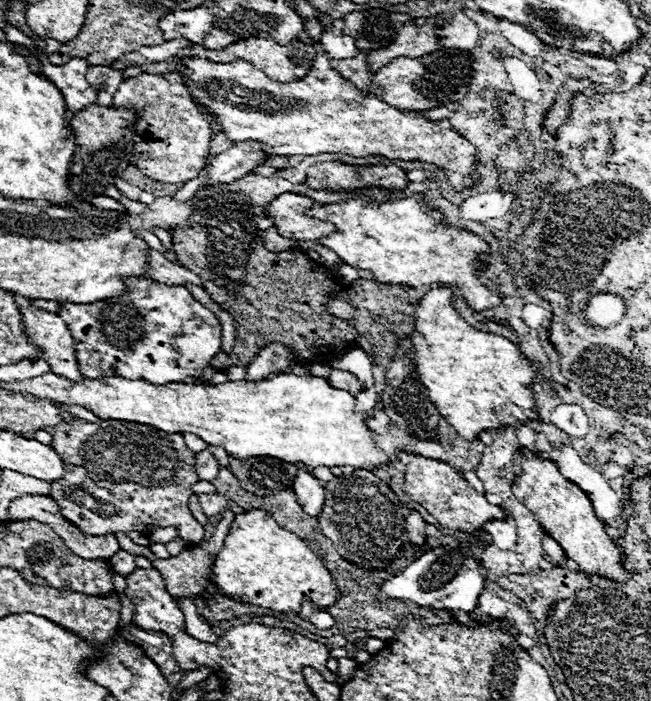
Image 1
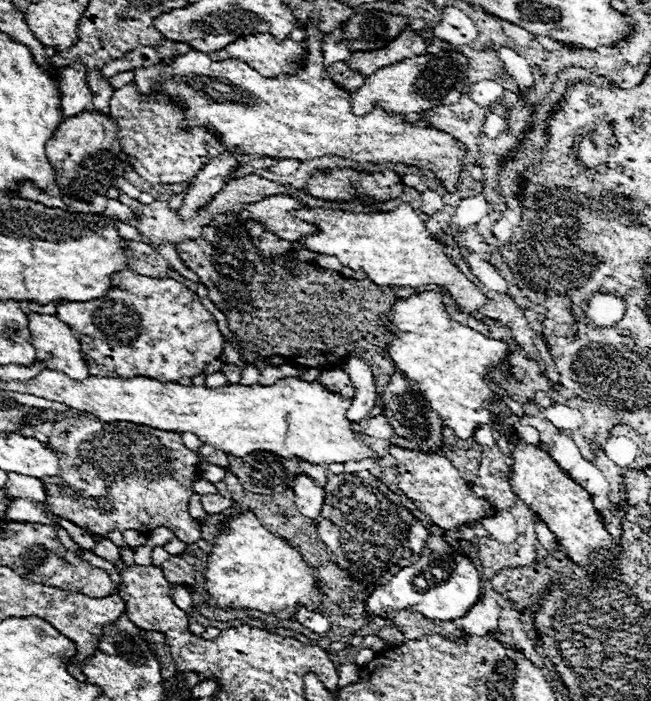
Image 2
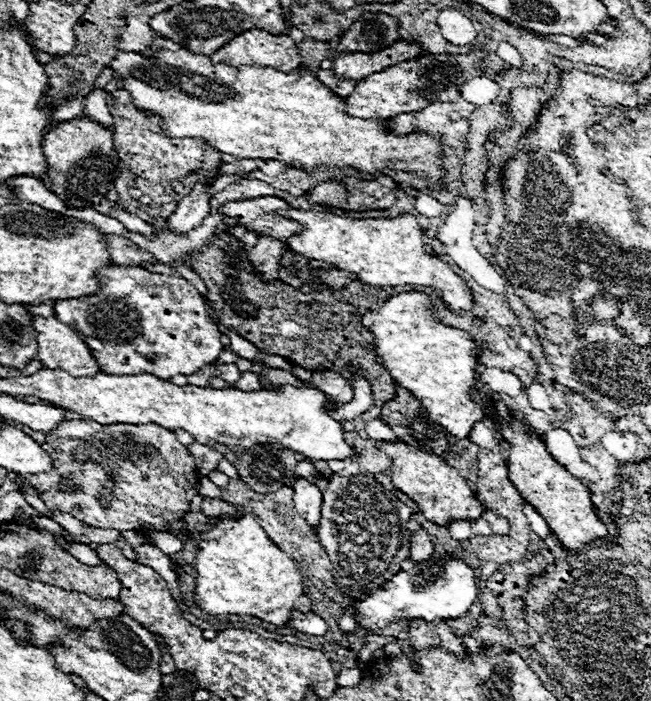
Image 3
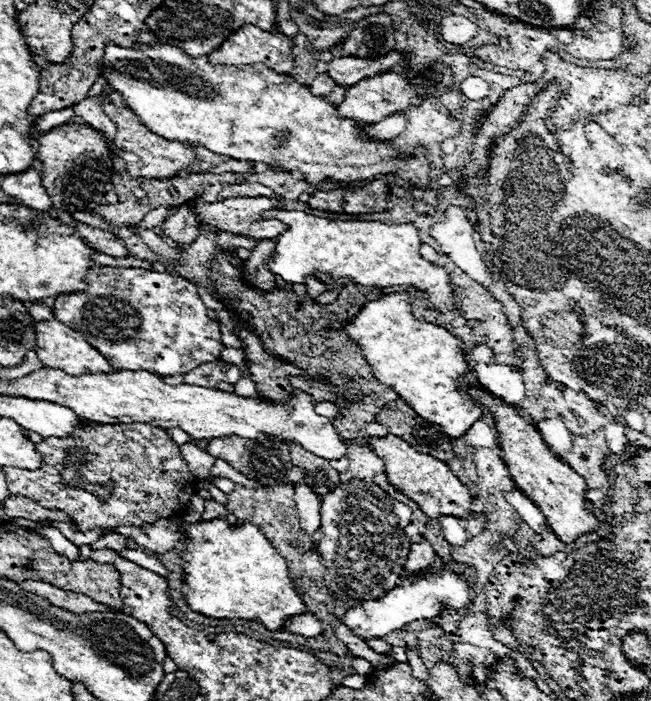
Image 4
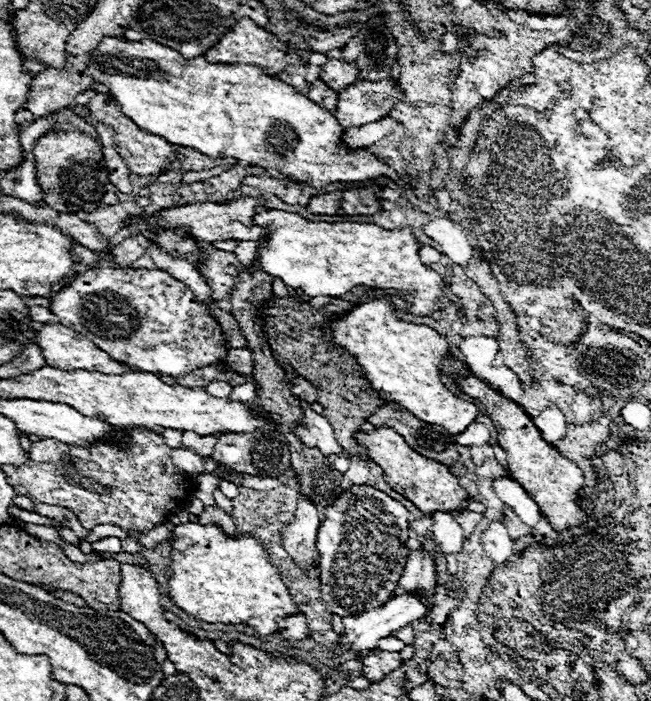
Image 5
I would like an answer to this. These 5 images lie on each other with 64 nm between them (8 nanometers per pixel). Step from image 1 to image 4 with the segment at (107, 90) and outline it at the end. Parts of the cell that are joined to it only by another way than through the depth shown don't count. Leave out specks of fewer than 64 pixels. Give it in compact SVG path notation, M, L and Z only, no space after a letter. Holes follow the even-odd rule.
M96 96L94 98L84 98L80 104L74 104L74 110L76 110L76 116L82 118L82 122L86 122L86 124L94 126L96 130L104 132L106 138L108 138L108 142L110 142L110 150L114 150L112 140L114 140L114 134L116 134L116 126L104 114L98 98Z

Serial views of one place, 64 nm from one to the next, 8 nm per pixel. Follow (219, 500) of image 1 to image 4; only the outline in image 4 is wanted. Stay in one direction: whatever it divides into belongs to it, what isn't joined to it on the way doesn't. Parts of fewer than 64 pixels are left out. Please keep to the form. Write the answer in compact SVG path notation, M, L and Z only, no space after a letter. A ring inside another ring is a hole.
M206 500L204 506L206 506L206 510L202 512L202 520L214 520L214 518L224 516L224 518L228 518L230 524L236 524L236 518L230 514L230 510L224 504L220 504L216 500Z

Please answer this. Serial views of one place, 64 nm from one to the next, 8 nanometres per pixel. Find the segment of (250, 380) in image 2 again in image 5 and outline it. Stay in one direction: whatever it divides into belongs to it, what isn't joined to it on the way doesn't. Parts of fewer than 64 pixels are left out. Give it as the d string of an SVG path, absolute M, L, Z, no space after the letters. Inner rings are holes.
M248 380L246 384L234 386L234 390L230 392L230 400L240 400L240 402L254 402L254 400L256 400L256 390L254 390L254 384Z

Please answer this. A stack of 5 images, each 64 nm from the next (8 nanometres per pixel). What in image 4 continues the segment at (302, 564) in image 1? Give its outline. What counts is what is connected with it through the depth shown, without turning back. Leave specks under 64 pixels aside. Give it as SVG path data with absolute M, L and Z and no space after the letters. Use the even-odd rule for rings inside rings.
M226 518L206 520L198 524L184 524L180 530L186 532L188 546L184 550L186 582L182 584L184 598L194 612L208 618L246 618L264 624L268 630L278 630L282 622L294 614L304 614L306 604L294 590L286 560L270 546L264 534L252 522L230 526Z

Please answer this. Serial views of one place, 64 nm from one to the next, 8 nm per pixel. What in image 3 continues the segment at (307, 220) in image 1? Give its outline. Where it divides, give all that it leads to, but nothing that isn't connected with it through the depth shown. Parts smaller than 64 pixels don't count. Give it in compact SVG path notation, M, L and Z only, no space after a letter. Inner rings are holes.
M264 196L254 200L238 200L228 202L222 210L226 216L234 218L240 226L248 230L256 230L266 236L274 236L278 240L286 240L298 232L302 232L302 224L290 218L282 218L278 210L288 210L288 202L278 196Z

